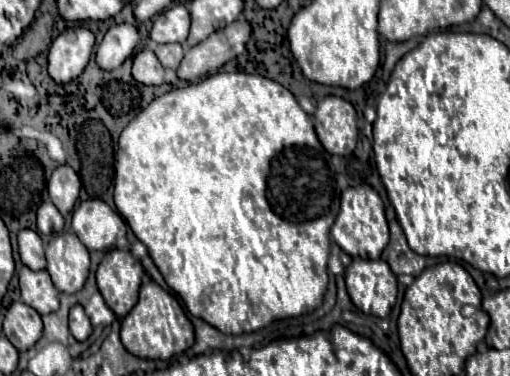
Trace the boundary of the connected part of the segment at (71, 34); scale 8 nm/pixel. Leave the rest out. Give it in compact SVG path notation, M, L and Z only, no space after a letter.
M69 28L59 34L49 50L47 72L57 84L69 84L87 66L95 46L95 36L87 28Z

